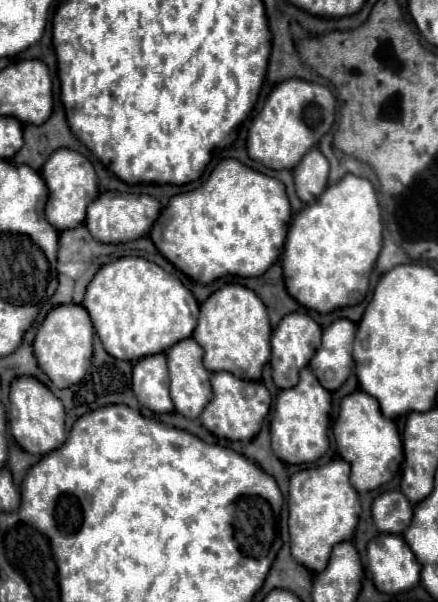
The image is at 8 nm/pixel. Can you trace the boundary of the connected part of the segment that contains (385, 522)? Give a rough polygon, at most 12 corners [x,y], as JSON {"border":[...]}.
{"border":[[400,491],[374,499],[372,519],[382,533],[404,533],[412,505]]}

